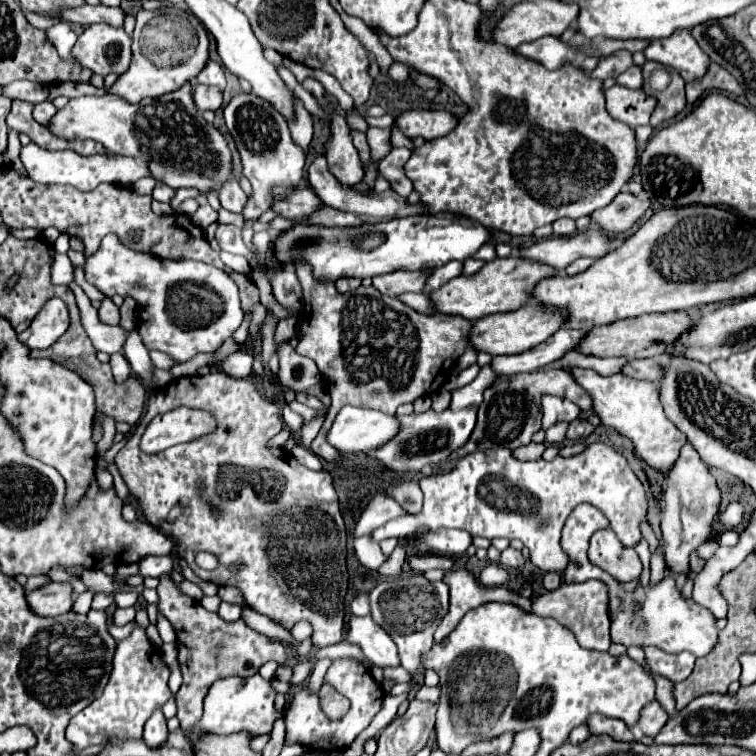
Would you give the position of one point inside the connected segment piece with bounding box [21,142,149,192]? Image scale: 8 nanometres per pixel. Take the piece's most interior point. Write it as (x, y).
(64, 167)

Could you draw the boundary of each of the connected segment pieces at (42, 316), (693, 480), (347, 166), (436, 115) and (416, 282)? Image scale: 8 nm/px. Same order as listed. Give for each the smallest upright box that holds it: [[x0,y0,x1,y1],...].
[[19,298,71,348],[661,442,719,574],[325,116,363,186],[395,108,457,140],[373,272,427,296]]

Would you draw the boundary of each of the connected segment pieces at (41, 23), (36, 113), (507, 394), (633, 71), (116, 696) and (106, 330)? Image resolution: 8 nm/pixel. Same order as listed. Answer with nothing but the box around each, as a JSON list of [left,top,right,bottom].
[[24,11,58,30],[33,102,57,128],[445,370,591,462],[617,66,643,88],[67,624,173,750],[69,282,125,354]]

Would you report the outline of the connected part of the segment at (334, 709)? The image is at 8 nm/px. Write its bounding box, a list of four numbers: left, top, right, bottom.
[319,684,349,720]

